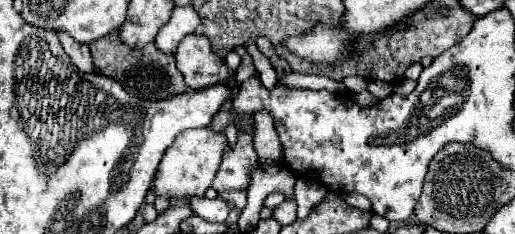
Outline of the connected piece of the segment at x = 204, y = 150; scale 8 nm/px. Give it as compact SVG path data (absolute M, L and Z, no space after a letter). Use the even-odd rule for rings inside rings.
M200 128L200 130L186 130L176 136L174 144L166 150L156 178L154 178L154 190L156 194L164 194L170 198L192 198L192 196L204 196L204 192L212 186L212 180L220 168L224 148L228 146L228 138L224 132L214 132L212 128Z

